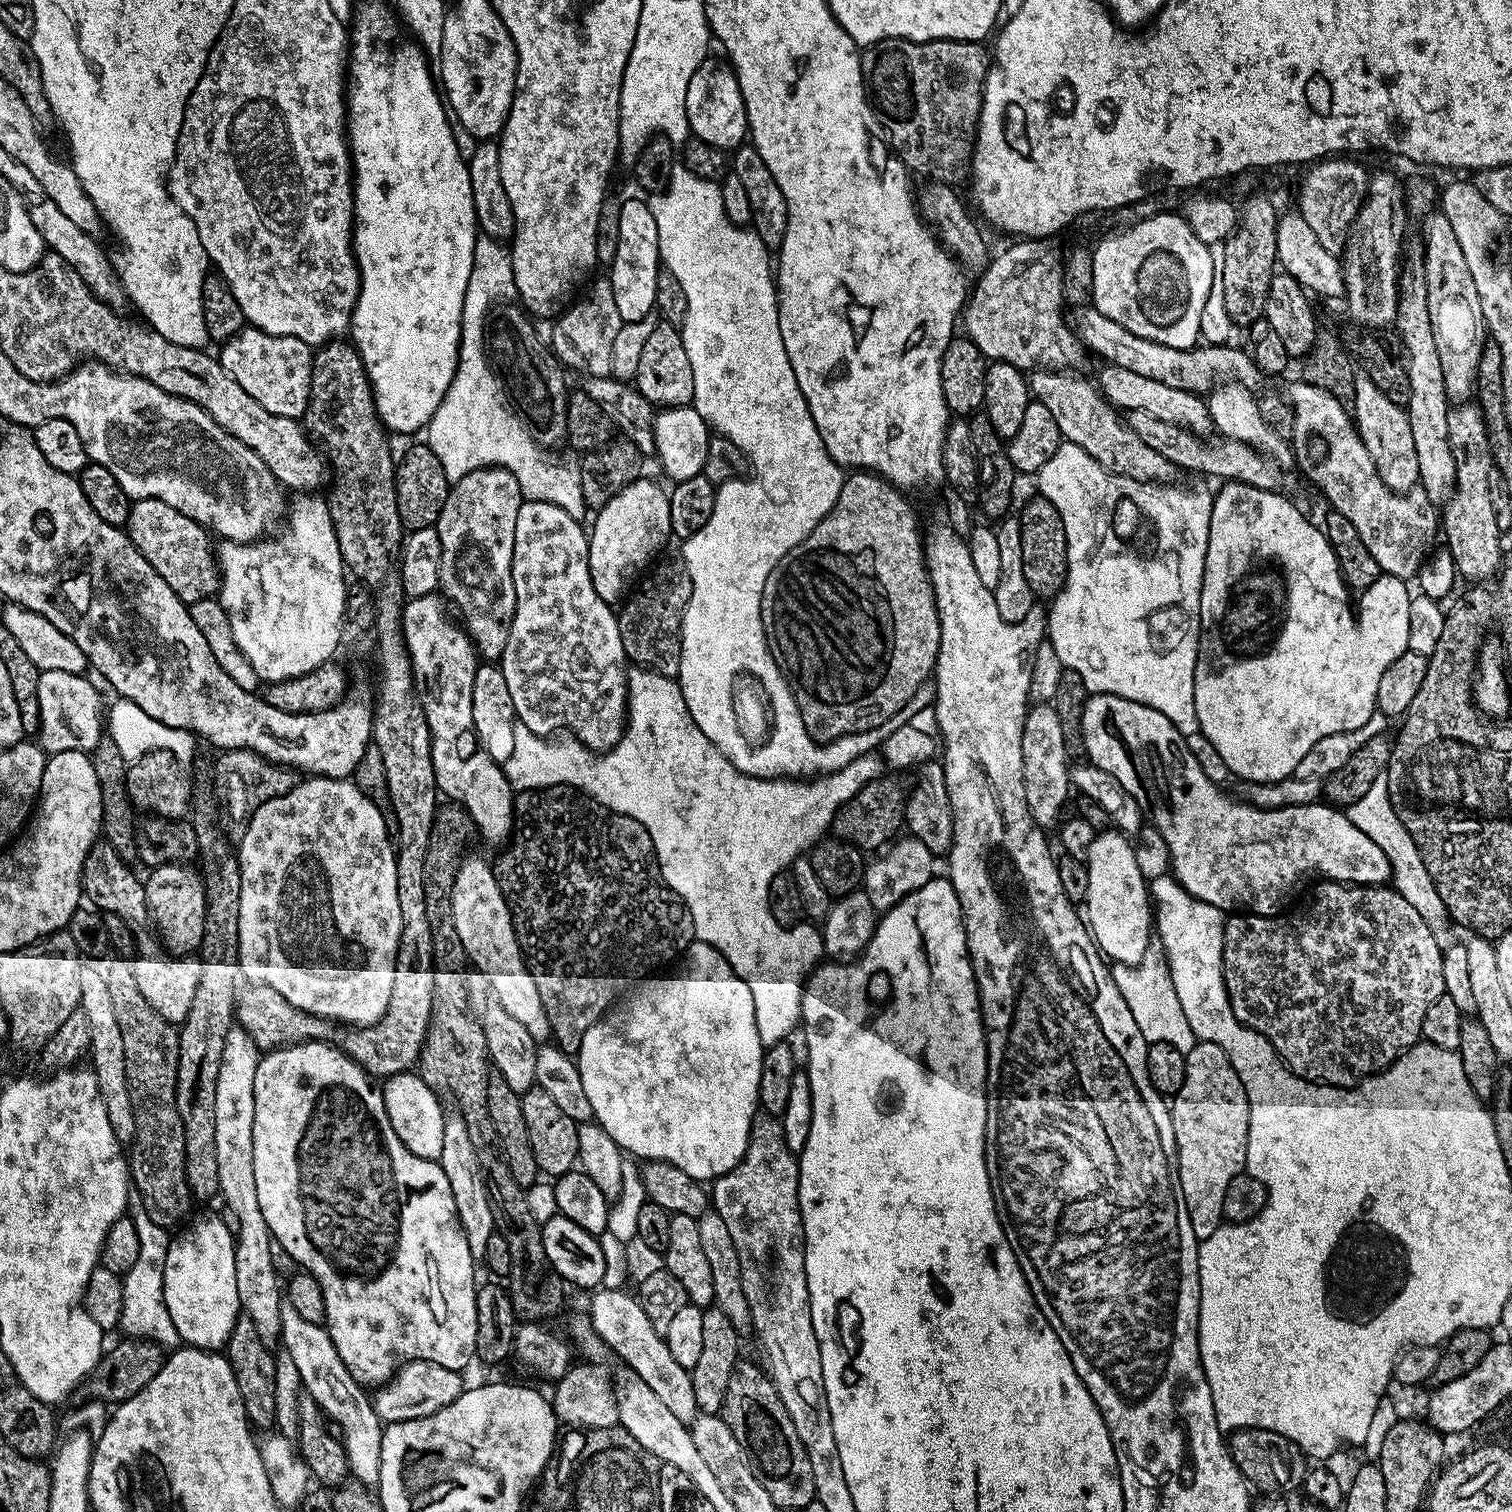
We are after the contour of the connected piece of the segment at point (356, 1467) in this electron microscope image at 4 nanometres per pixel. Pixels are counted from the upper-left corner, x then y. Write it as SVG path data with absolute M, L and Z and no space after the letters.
M287 1302L281 1303L280 1313L282 1330L279 1341L283 1351L288 1352L290 1358L294 1358L294 1366L298 1369L303 1391L314 1398L319 1408L324 1409L325 1417L338 1429L348 1455L349 1473L366 1487L375 1489L380 1483L382 1438L385 1430L385 1425L376 1412L375 1403L370 1399L369 1393L367 1396L364 1393L367 1391L352 1377L346 1362L338 1358L338 1350L334 1350L334 1342L324 1324L306 1322L306 1318L302 1318L298 1310L294 1310L294 1306Z

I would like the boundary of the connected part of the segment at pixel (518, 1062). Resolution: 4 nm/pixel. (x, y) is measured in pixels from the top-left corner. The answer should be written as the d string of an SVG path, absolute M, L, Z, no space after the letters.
M475 970L469 971L464 977L464 985L468 995L468 1005L482 1026L483 1033L486 1034L491 1065L506 1078L512 1090L523 1095L535 1085L537 1041L530 1037L520 1022L510 1018L510 1014L506 1014L506 1006L498 1002L498 994L494 991L494 986L490 986L490 978L486 978L486 974Z

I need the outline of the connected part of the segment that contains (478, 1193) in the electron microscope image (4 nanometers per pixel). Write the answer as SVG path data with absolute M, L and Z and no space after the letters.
M454 1106L449 1107L444 1114L442 1154L438 1162L450 1182L456 1216L462 1230L468 1235L472 1255L483 1258L486 1254L486 1242L490 1242L494 1235L494 1218L490 1210L492 1199L488 1197L488 1188L484 1185L484 1172L478 1166L478 1154L474 1154L474 1142L470 1142L470 1134L466 1131L466 1118L462 1118L462 1114Z

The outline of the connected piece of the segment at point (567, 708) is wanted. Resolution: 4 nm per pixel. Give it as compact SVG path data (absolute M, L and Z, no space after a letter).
M524 500L518 510L518 522L514 526L514 558L512 559L512 577L514 578L514 594L516 609L510 626L510 638L506 642L506 650L500 655L498 667L506 678L506 686L510 690L510 698L514 702L517 721L525 724L536 736L551 737L559 728L567 730L576 739L581 740L587 748L597 754L603 754L613 748L624 737L626 717L628 715L628 674L630 661L624 653L622 634L618 630L618 616L613 605L602 602L598 598L598 590L594 590L594 582L590 578L588 565L588 537L581 521L575 520L566 510L554 506L549 500Z

